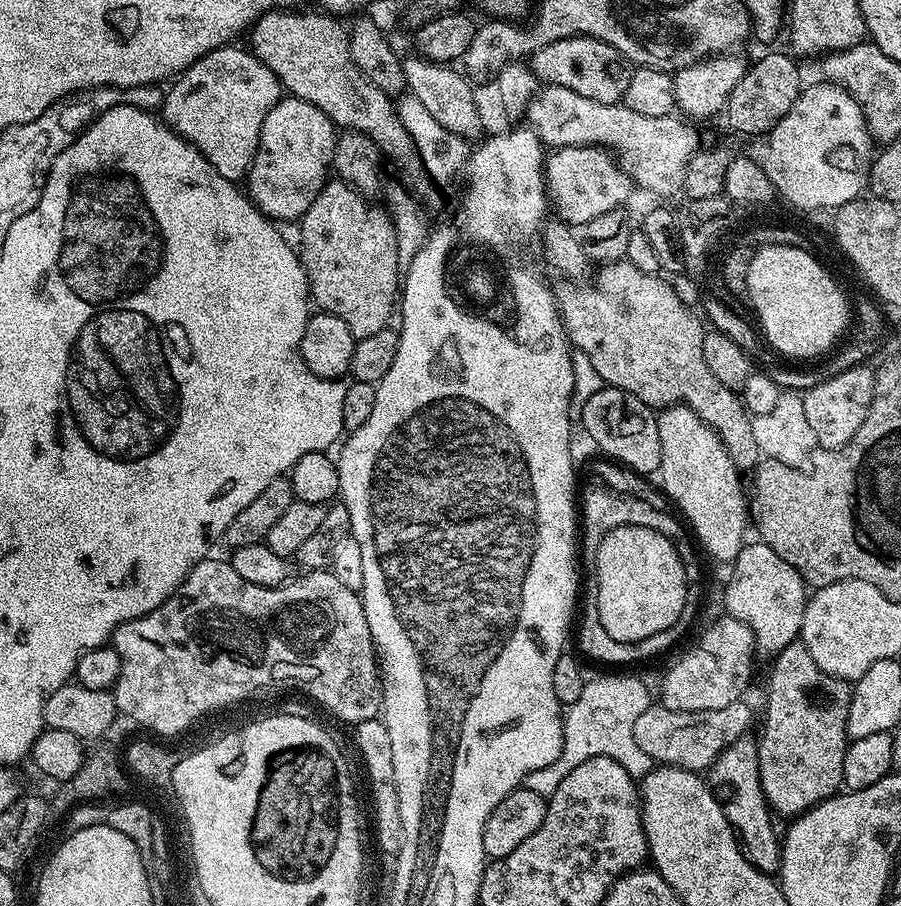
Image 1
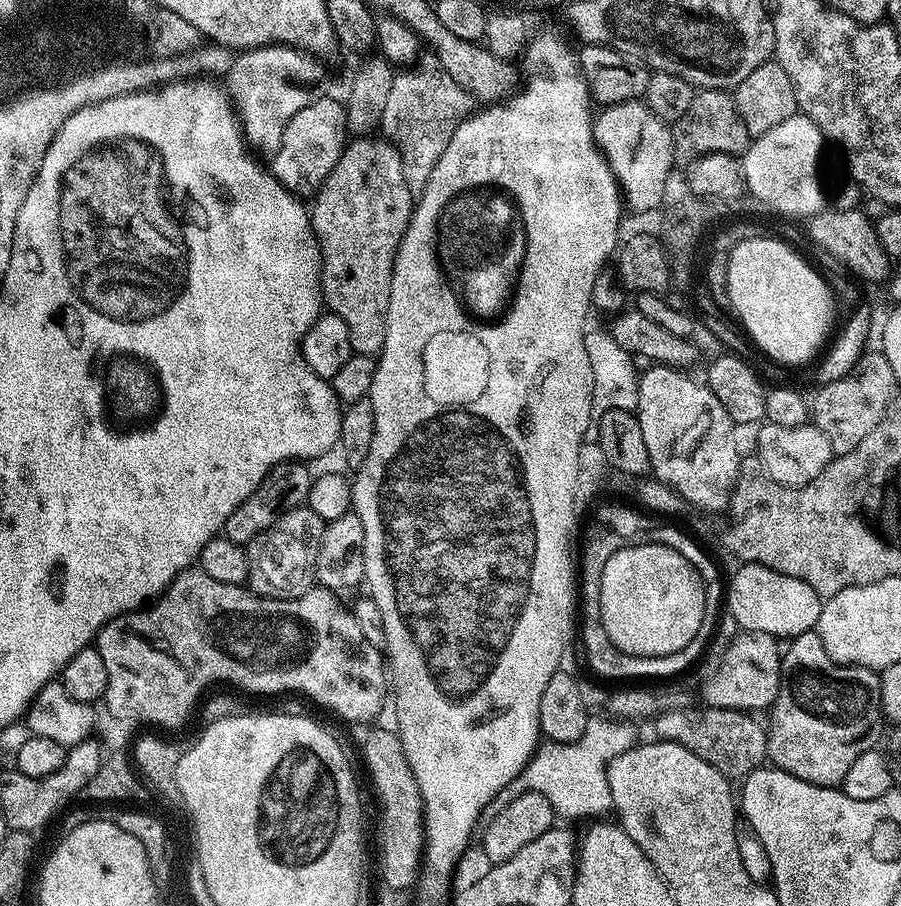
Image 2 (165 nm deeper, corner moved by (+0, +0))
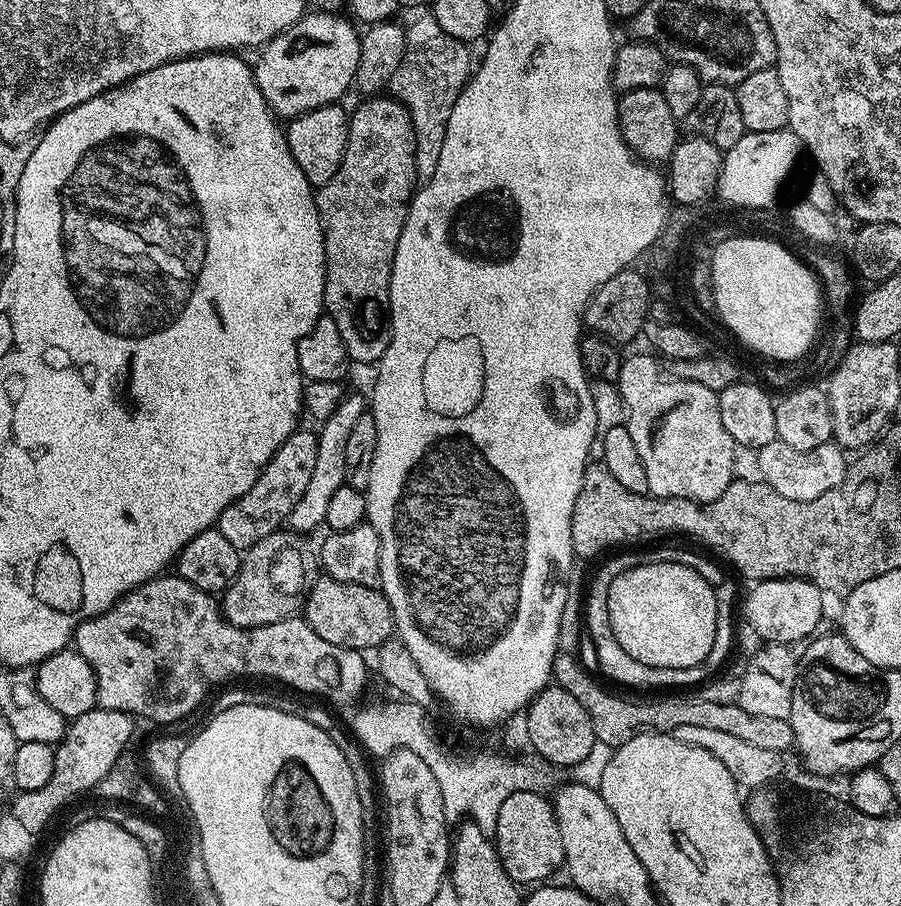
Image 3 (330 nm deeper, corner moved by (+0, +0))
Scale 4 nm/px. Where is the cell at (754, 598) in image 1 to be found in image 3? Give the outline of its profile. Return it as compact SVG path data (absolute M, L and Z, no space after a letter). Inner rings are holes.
M781 578L762 580L751 585L748 597L743 597L744 616L748 624L761 636L761 641L769 644L786 644L807 641L817 631L824 616L825 593L815 588L810 580L803 578ZM813 631L813 632L812 632ZM812 632L812 633L811 633Z

